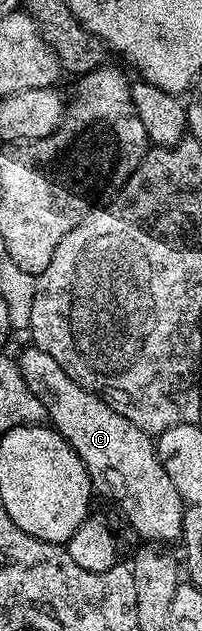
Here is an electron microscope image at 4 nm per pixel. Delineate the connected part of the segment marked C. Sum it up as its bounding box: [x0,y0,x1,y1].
[18,346,186,541]

